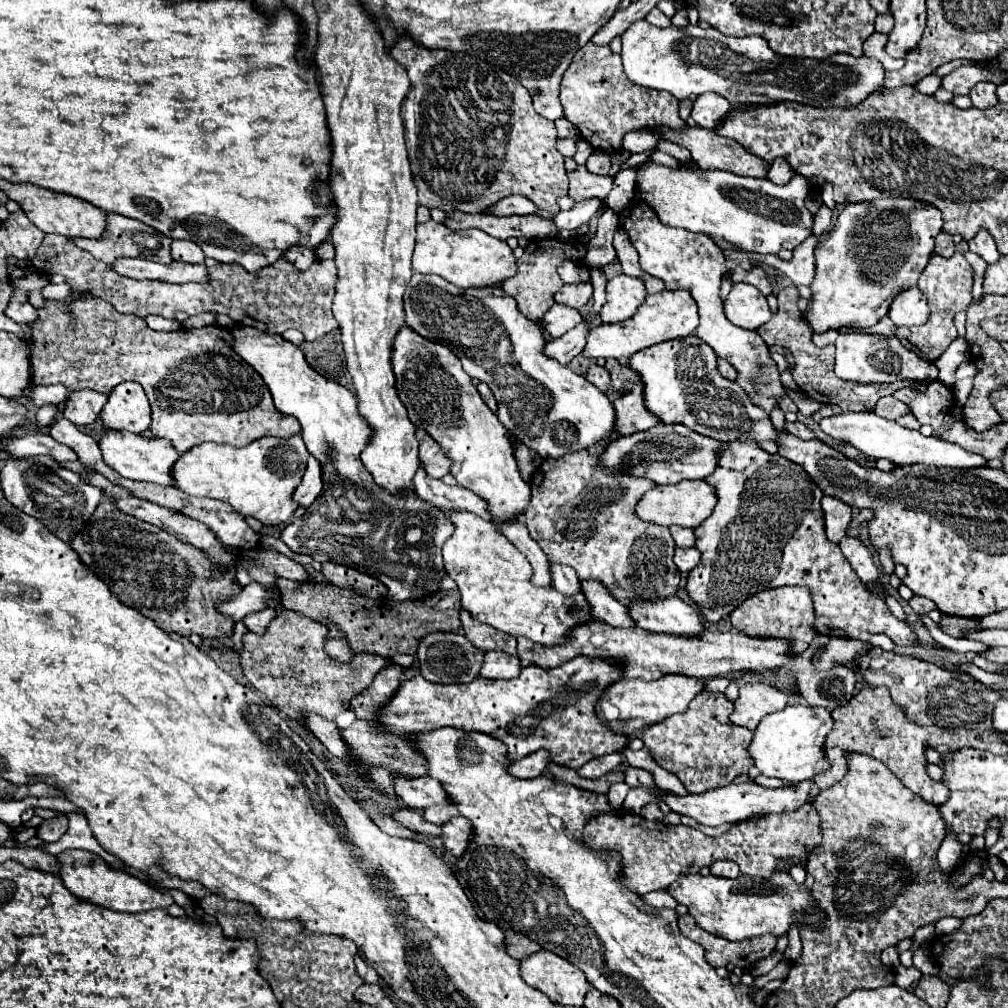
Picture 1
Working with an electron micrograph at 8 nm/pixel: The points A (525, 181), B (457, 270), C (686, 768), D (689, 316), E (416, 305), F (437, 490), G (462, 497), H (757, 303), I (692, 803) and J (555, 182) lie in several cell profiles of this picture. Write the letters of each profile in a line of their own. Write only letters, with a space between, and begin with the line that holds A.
A J
B
C
D
E
F G
H
I

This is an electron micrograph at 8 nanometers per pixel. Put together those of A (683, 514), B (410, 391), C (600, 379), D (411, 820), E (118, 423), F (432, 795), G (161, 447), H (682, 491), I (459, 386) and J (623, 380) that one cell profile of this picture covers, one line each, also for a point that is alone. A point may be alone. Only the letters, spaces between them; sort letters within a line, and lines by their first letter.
A H
B I
C
D
E
F
G
J

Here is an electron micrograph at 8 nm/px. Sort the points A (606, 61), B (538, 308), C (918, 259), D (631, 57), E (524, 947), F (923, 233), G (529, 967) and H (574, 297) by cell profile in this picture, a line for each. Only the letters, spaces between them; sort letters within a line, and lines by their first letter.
A
B
C F
D
E
G
H

